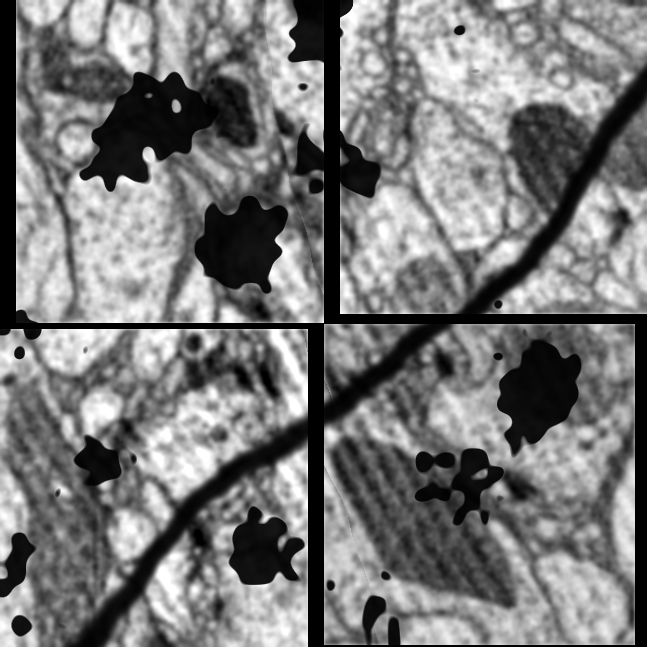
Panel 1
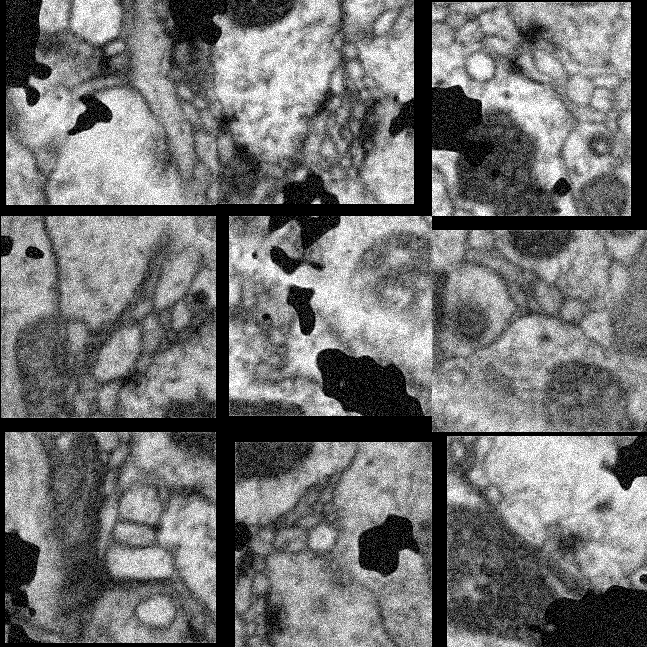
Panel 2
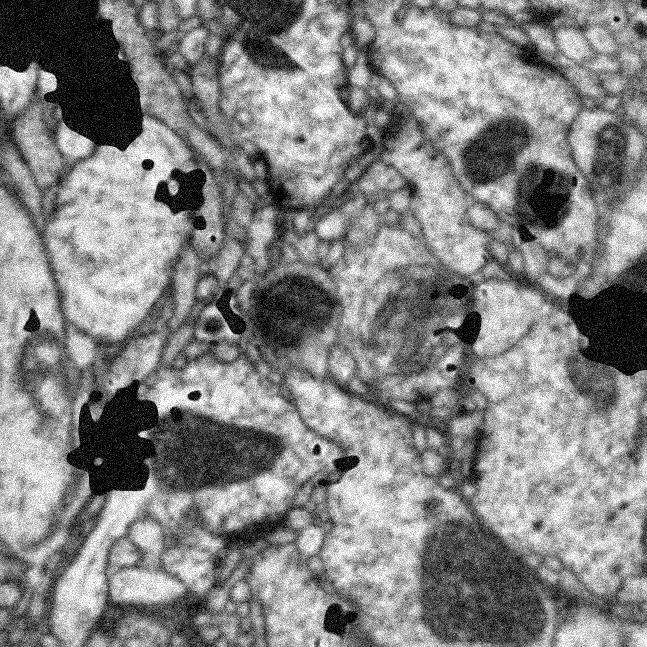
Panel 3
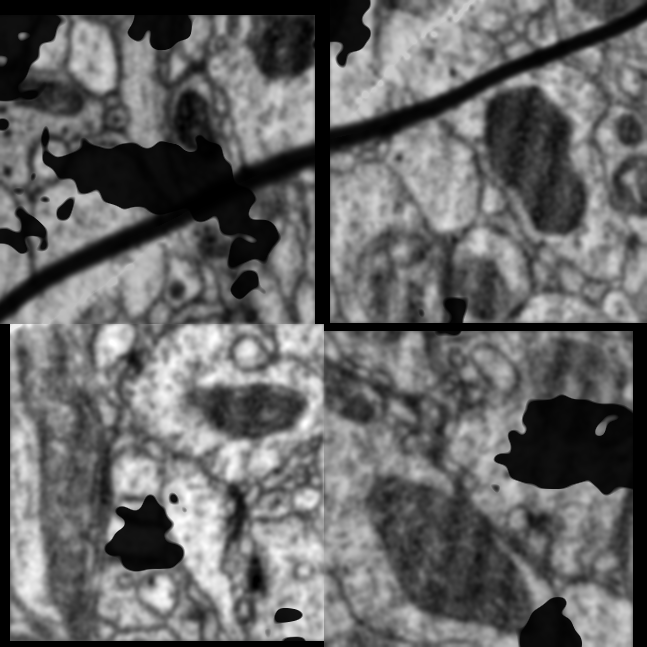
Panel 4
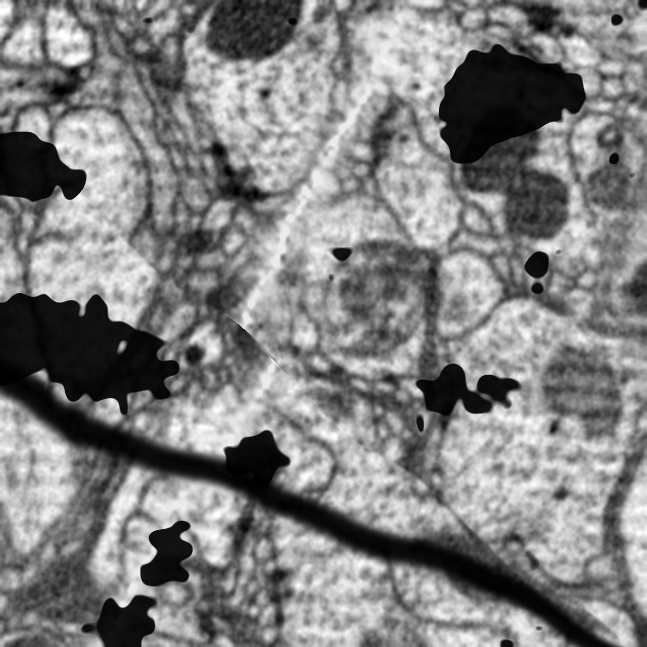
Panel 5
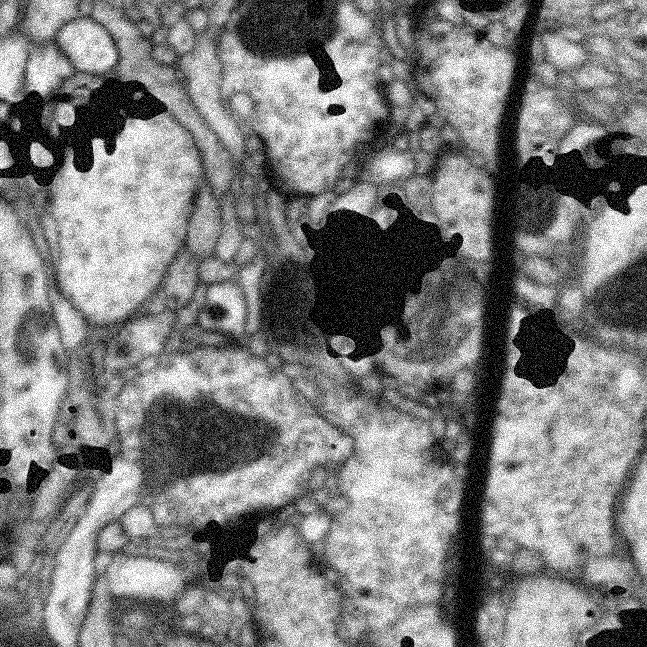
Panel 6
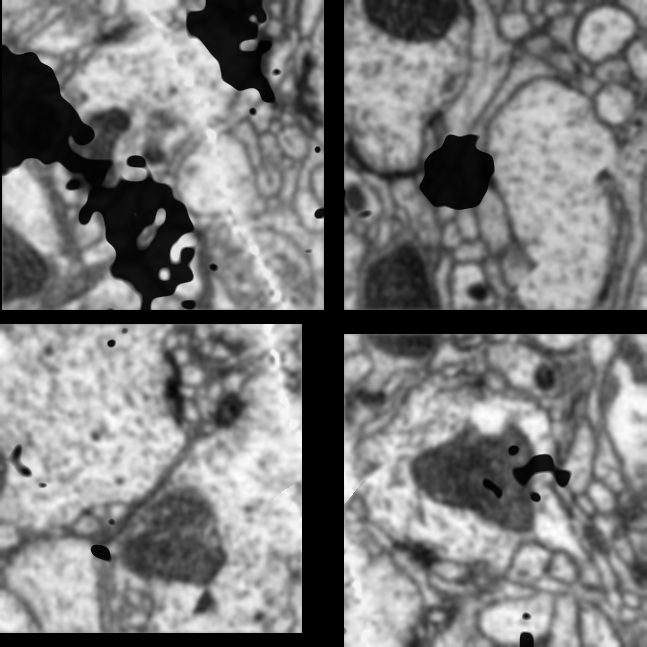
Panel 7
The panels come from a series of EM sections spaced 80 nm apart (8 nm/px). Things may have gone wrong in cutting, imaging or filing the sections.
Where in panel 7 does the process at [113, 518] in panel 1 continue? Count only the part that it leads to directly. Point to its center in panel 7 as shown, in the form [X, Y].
[530, 560]

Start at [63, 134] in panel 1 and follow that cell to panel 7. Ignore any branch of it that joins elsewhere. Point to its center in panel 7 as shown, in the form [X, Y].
[614, 105]

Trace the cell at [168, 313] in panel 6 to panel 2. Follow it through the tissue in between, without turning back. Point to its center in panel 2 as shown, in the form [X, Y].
[123, 348]

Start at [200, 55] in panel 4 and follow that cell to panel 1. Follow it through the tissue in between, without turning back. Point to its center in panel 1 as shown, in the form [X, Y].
[238, 7]

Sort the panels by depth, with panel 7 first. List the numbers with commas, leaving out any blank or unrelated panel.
7, 6, 3, 5, 2, 4, 1

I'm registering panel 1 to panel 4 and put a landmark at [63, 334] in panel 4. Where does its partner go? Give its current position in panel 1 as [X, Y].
[51, 396]

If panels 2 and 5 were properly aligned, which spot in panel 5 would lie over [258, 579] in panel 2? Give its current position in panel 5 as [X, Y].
[264, 542]

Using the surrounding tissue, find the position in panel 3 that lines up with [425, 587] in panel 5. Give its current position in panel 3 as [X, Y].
[403, 631]

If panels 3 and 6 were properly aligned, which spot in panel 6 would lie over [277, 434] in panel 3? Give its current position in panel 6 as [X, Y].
[286, 420]

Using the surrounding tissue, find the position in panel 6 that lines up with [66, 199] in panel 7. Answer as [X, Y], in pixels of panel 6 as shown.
[558, 231]

